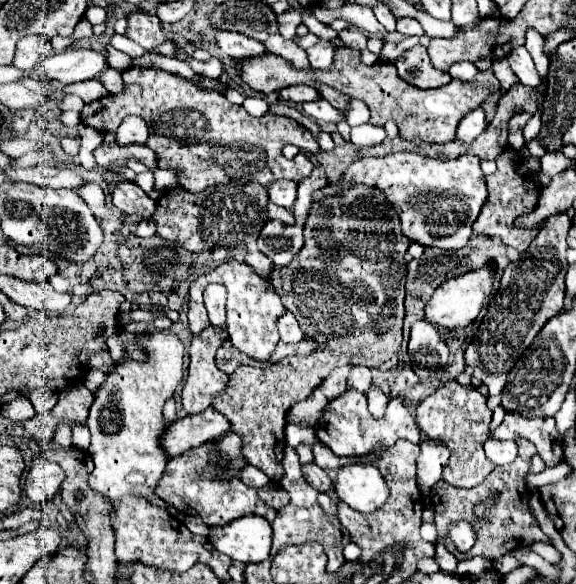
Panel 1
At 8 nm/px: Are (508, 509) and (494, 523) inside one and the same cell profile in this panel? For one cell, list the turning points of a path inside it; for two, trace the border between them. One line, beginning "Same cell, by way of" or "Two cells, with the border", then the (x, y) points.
Same cell, by way of (499, 515)

